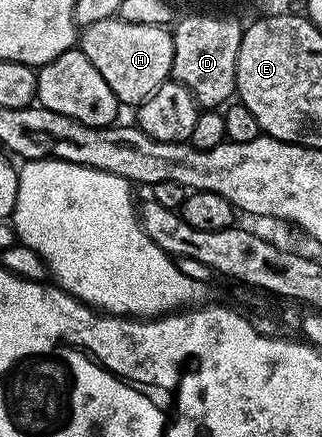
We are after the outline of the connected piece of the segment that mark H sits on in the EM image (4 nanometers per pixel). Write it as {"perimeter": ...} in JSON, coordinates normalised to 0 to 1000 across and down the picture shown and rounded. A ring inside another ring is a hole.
{"perimeter":[[[366,39],[301,48],[301,57],[255,64],[239,89],[242,114],[289,140],[289,158],[326,176],[326,195],[351,204],[373,238],[429,240],[531,181],[543,128],[543,85],[519,62],[419,57]]]}

